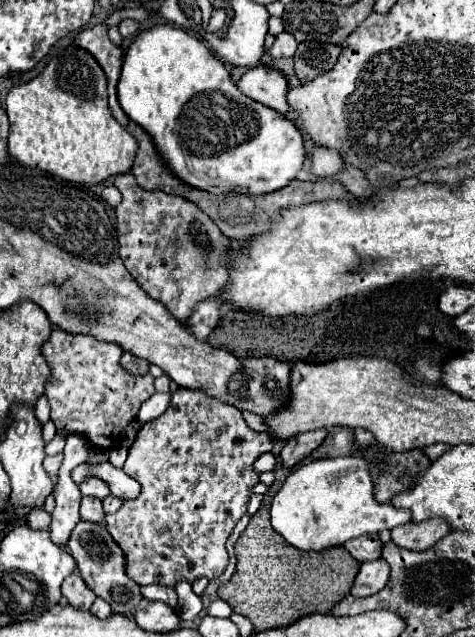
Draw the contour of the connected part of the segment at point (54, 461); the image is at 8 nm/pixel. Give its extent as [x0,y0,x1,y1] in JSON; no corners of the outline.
[43,455,63,485]

